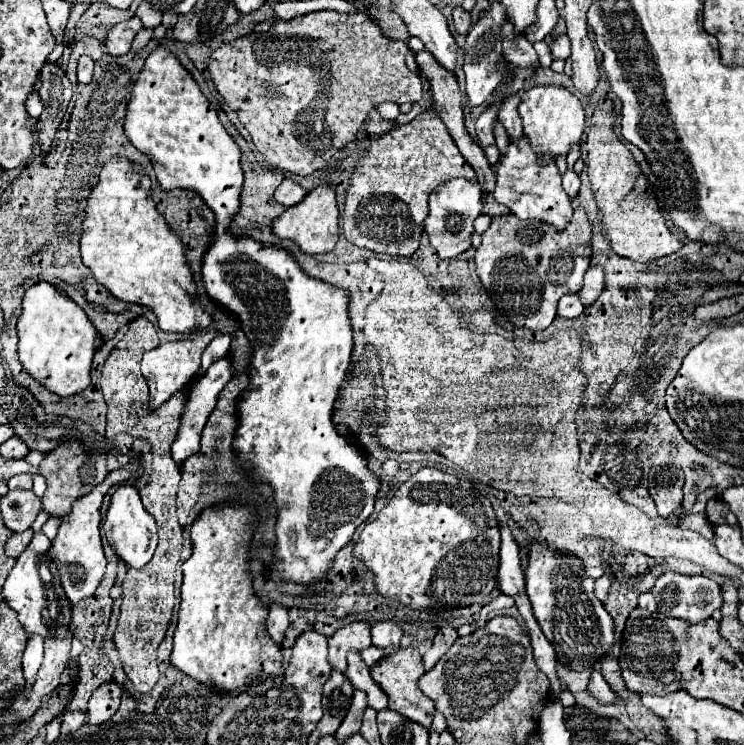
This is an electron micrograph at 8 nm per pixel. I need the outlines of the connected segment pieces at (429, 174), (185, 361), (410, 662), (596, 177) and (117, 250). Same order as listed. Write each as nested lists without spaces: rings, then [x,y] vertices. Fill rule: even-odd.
[[[420,113],[406,125],[398,125],[384,133],[380,139],[374,139],[368,153],[358,161],[350,189],[346,193],[342,229],[346,231],[346,239],[358,247],[372,249],[376,253],[386,253],[392,257],[410,257],[420,243],[424,231],[424,219],[428,211],[428,195],[444,181],[454,177],[464,177],[468,181],[476,181],[476,173],[470,165],[466,165],[452,137],[448,135],[444,123],[436,113]]]
[[[206,331],[206,333],[192,335],[190,339],[162,343],[162,345],[144,353],[142,375],[144,375],[144,379],[148,381],[148,387],[150,387],[150,407],[152,409],[162,405],[172,393],[176,393],[178,389],[182,389],[184,385],[188,385],[190,381],[196,379],[196,375],[200,373],[200,355],[216,335],[218,335],[218,331]]]
[[[414,647],[398,649],[394,653],[394,657],[390,655],[386,661],[374,663],[370,667],[370,673],[372,673],[372,679],[378,681],[378,685],[386,691],[386,695],[390,699],[390,705],[388,705],[390,709],[398,711],[400,715],[408,717],[410,721],[416,721],[418,725],[430,727],[430,721],[432,721],[432,715],[434,715],[434,703],[426,695],[422,695],[422,691],[418,689],[418,679],[422,677],[424,667],[422,667],[422,657]]]
[[[602,99],[592,115],[592,127],[586,133],[586,165],[592,183],[594,201],[598,205],[598,219],[602,223],[602,235],[608,245],[620,257],[648,263],[652,259],[676,253],[682,243],[668,231],[654,193],[648,189],[648,181],[642,175],[638,163],[630,151],[614,135],[614,107],[610,99]]]
[[[126,159],[108,161],[98,177],[96,187],[92,189],[86,205],[86,217],[82,221],[82,237],[80,237],[80,253],[86,267],[92,269],[96,281],[104,285],[114,297],[138,305],[150,307],[164,331],[186,333],[194,327],[206,327],[210,323],[210,315],[202,311],[196,303],[196,287],[192,281],[192,273],[184,259],[184,249],[176,233],[170,231],[164,217],[156,211],[156,205],[150,197],[150,177],[138,163],[130,163]]]

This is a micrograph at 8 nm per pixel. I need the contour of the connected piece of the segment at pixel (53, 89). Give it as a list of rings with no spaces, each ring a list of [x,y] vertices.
[[[46,61],[46,65],[40,71],[40,89],[38,89],[44,111],[38,119],[38,141],[44,153],[50,151],[50,145],[54,141],[54,133],[66,113],[66,107],[72,97],[72,85],[62,71],[58,63]]]

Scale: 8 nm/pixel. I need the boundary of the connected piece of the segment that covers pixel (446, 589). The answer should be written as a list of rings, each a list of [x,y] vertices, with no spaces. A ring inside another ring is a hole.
[[[434,467],[416,471],[394,493],[390,503],[360,533],[352,555],[374,573],[376,591],[382,597],[396,599],[414,611],[442,615],[458,607],[484,603],[496,587],[500,563],[500,527],[492,503],[468,481],[448,475]]]

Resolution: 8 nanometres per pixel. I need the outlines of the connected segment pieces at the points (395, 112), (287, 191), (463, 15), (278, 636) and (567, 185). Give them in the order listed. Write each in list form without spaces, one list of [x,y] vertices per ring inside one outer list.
[[[390,101],[380,103],[376,109],[384,119],[396,119],[400,115],[400,105]]]
[[[284,179],[284,181],[278,185],[276,193],[274,193],[276,201],[278,201],[280,205],[284,205],[284,207],[292,207],[292,205],[300,203],[300,201],[304,199],[304,195],[306,195],[306,191],[304,191],[298,183],[294,183],[292,179]]]
[[[454,7],[452,17],[454,17],[454,29],[456,29],[456,33],[466,35],[466,33],[470,31],[470,25],[472,25],[472,17],[470,17],[470,13],[464,11],[462,7]]]
[[[270,605],[270,615],[268,615],[266,629],[268,629],[268,633],[270,633],[270,637],[276,645],[282,645],[282,639],[284,639],[284,633],[286,633],[288,627],[290,627],[288,609],[280,607],[280,605]]]
[[[566,171],[564,177],[562,177],[562,187],[564,187],[564,191],[574,199],[574,197],[578,195],[578,189],[580,189],[580,177],[578,177],[578,173]]]

